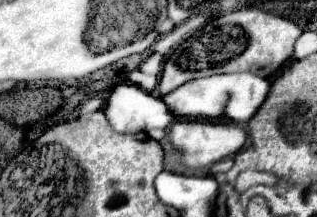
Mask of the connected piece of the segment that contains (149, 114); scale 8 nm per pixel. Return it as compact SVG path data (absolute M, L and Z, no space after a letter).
M123 83L113 89L105 115L111 127L119 133L167 129L173 121L171 111L167 111L167 105L163 105L159 97L133 83Z

